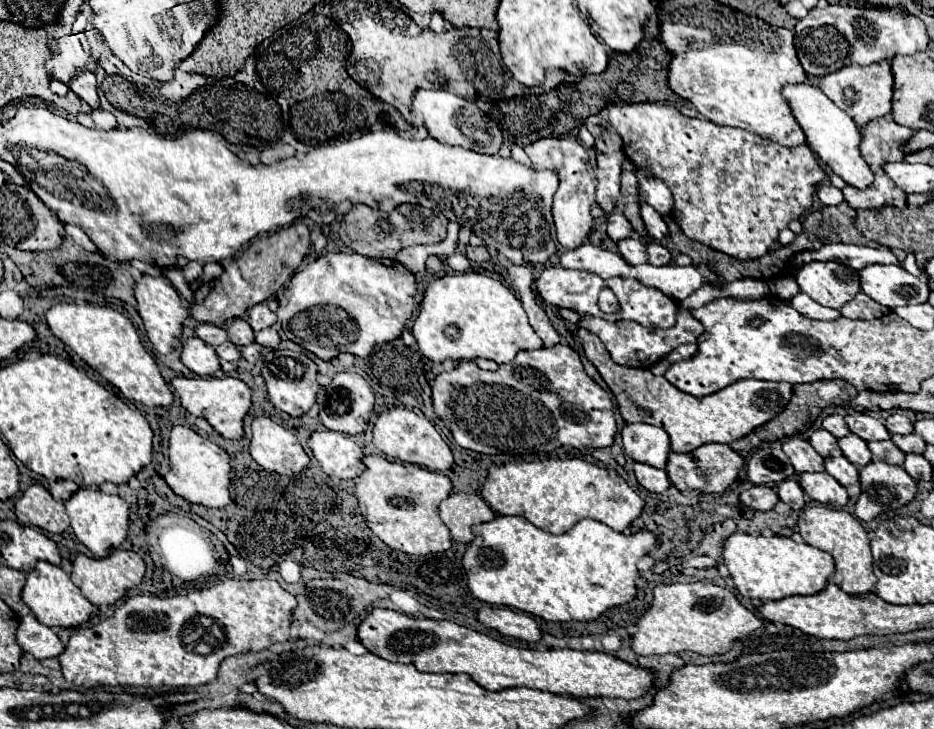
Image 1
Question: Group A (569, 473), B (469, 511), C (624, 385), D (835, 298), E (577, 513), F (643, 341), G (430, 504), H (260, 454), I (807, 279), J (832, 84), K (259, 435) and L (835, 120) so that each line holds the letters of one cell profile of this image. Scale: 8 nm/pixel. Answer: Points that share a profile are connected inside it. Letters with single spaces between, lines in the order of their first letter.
A E
B
C
D I
F
G
H K
J
L

